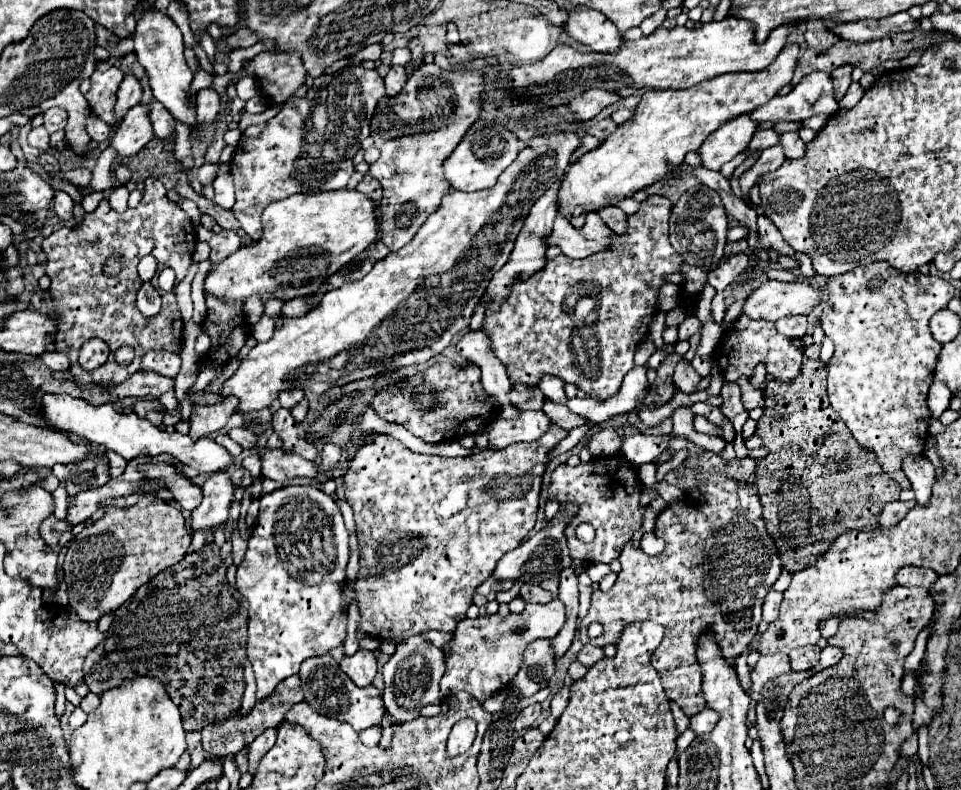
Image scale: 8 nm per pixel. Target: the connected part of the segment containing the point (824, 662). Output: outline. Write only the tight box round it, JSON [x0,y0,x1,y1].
[819,646,843,670]

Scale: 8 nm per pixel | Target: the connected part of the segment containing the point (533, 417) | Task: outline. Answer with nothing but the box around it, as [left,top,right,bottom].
[487,410,549,450]

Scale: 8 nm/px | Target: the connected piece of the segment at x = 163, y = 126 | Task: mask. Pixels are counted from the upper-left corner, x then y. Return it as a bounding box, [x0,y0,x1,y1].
[149,100,175,140]

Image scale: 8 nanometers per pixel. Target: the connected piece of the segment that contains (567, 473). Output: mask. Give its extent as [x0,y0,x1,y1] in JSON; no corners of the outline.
[549,454,645,564]

